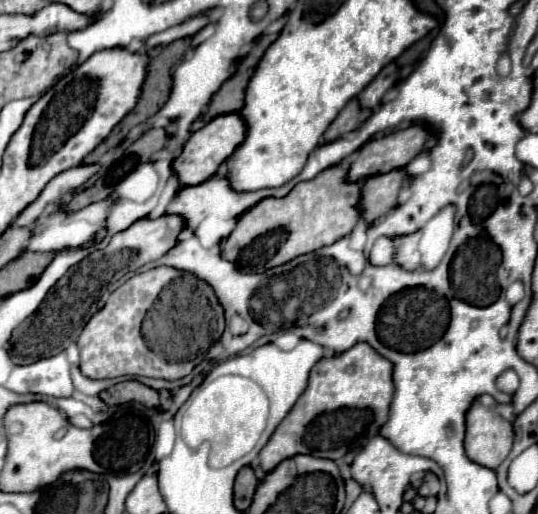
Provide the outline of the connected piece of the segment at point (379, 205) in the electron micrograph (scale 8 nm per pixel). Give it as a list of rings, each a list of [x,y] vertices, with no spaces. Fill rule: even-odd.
[[[404,168],[376,174],[364,180],[362,188],[362,216],[364,220],[376,220],[396,206],[398,192],[406,180]]]

